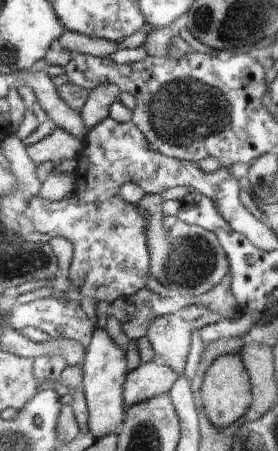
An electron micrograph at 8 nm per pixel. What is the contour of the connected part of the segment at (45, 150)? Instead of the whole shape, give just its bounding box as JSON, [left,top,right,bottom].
[26,128,82,165]

